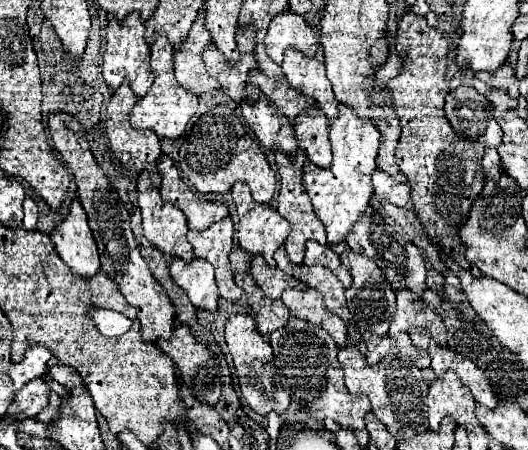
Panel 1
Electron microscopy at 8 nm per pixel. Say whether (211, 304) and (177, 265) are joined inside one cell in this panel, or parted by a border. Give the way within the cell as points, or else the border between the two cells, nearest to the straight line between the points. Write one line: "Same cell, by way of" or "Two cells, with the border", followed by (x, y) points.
Same cell, by way of (211, 296), (181, 274)

